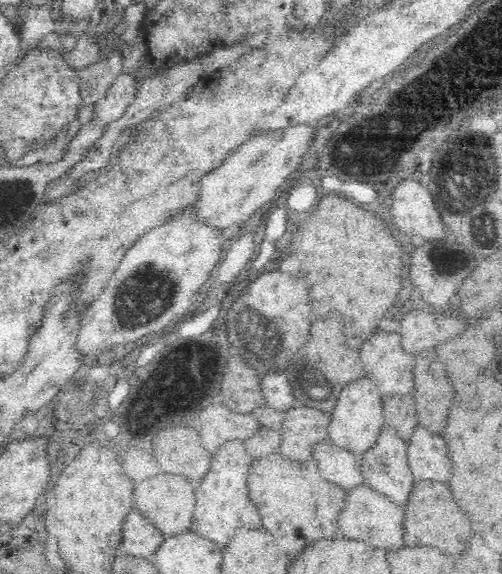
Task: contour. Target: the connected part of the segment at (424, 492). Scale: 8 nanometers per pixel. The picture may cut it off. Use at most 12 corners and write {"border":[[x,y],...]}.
{"border":[[415,481],[405,505],[407,545],[465,537],[447,485]]}

